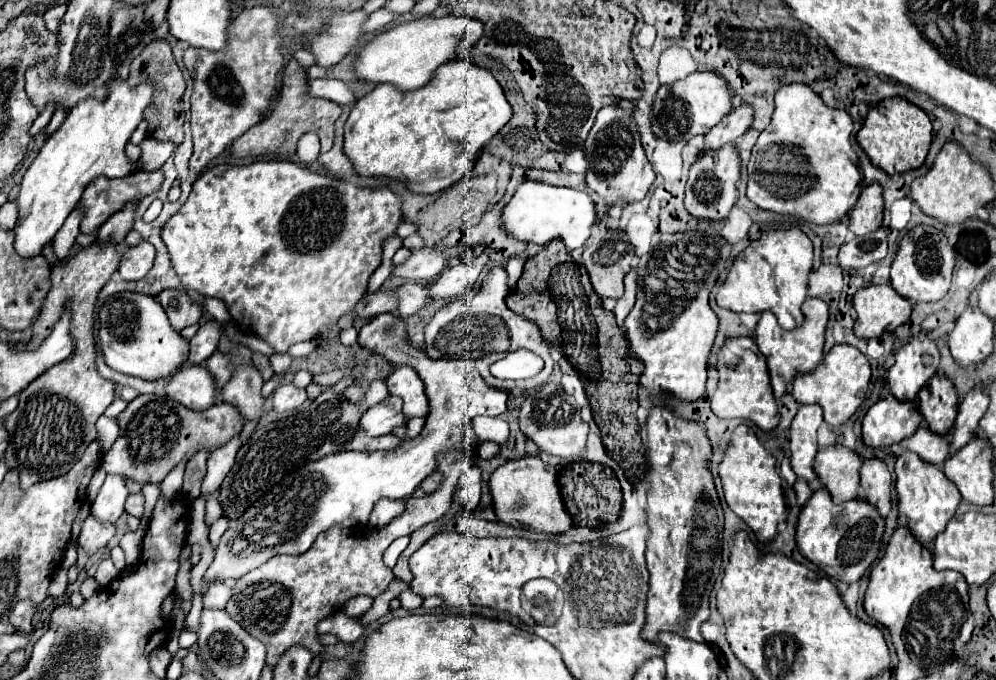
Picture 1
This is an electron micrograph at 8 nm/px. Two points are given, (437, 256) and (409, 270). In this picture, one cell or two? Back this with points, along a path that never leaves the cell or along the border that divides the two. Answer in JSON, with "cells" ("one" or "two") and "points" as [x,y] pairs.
{"cells":"one","points":[[421,258]]}

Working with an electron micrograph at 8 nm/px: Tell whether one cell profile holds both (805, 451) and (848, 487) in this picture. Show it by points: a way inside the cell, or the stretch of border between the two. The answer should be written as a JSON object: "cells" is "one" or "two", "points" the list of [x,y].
{"cells":"two","points":[[817,478],[816,472],[813,470],[813,460],[816,458],[819,449]]}

